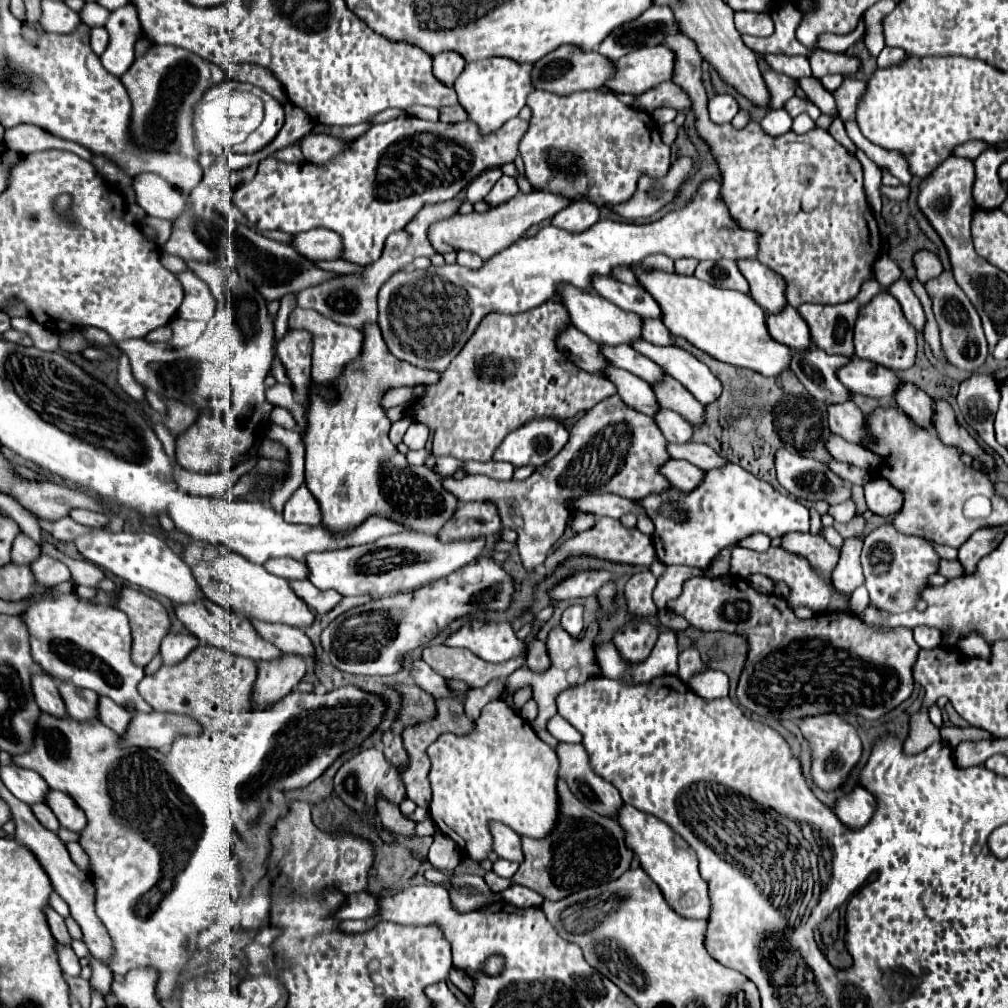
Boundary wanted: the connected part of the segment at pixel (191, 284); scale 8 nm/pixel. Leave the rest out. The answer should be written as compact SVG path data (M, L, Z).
M189 271L179 273L179 281L181 281L183 289L185 289L185 299L183 299L181 307L179 307L179 317L185 319L185 321L201 321L201 323L205 323L203 331L199 335L195 335L195 339L191 343L195 343L199 339L205 341L203 335L207 331L209 321L215 315L217 301L213 297L211 289L207 287L207 283L201 281L195 273L189 273Z

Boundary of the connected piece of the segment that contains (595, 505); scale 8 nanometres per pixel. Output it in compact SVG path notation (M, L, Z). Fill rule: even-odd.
M599 493L579 497L573 505L569 505L569 509L573 509L573 511L591 511L597 517L607 515L607 517L613 517L613 519L621 519L627 513L633 513L637 517L647 513L643 509L643 505L639 505L633 499L625 499L625 497L617 497L617 495L599 495Z

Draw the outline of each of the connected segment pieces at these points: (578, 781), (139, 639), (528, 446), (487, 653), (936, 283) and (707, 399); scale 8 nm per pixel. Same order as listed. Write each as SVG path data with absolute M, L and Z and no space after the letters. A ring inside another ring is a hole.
M559 743L557 757L559 757L559 777L567 781L573 795L595 813L601 813L603 817L609 819L617 819L623 807L623 799L611 783L603 781L591 769L583 745Z
M127 585L119 589L115 607L129 617L133 635L131 661L139 667L149 665L159 651L161 639L171 631L169 613L157 599Z
M535 419L517 431L509 433L497 453L495 461L509 461L513 467L545 465L553 459L569 439L569 431L557 419Z
M471 623L463 627L447 641L451 647L465 647L471 649L477 657L489 663L503 663L515 657L525 655L525 641L517 639L515 631L509 623Z
M943 271L941 275L929 279L925 283L925 289L931 297L931 309L935 315L935 321L941 331L941 345L943 345L943 355L951 365L963 371L975 371L979 369L985 359L987 359L987 341L985 333L981 327L981 319L969 301L969 297L963 293L963 289L957 285L955 277L951 271Z
M645 339L635 345L639 353L645 353L649 359L665 365L665 371L675 377L683 387L687 387L697 401L711 405L721 397L721 381L709 371L705 363L695 359L691 353L679 347L657 347L649 345Z

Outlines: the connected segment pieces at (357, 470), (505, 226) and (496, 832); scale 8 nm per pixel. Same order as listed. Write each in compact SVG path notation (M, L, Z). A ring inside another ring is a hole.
M373 325L373 329L365 329L363 335L365 335L365 349L361 353L361 361L357 361L359 371L357 371L357 375L349 373L349 377L345 377L345 381L341 381L341 393L345 393L345 397L341 397L341 401L337 401L337 405L325 405L325 401L321 401L321 397L317 397L317 391L311 389L311 399L307 405L309 429L303 439L307 489L313 493L313 497L317 499L317 503L321 507L321 525L333 535L349 533L351 529L357 529L361 525L361 521L367 521L373 515L387 517L387 519L401 523L417 533L435 535L453 517L459 501L453 493L449 493L443 487L443 479L445 479L443 475L431 471L425 465L421 465L421 467L409 465L407 457L403 453L399 453L397 447L389 441L391 423L383 415L379 401L385 395L385 391L389 391L391 387L413 387L419 383L433 385L439 381L441 375L437 371L421 369L407 361L399 361L385 345L381 329L377 325Z
M537 189L529 195L517 193L513 199L493 207L487 213L473 211L469 215L457 215L457 217L449 217L445 221L437 221L437 225L433 225L433 229L429 229L429 241L433 241L433 247L443 255L449 251L463 249L463 251L473 251L483 261L487 261L489 257L497 255L499 251L507 249L509 245L513 245L513 241L517 241L531 225L553 217L557 211L561 211L569 203L571 201L563 201L563 197L557 197L557 195L545 193L545 191L537 191Z
M491 825L493 841L495 841L495 853L503 859L523 863L523 849L521 849L521 835L517 835L507 825Z

